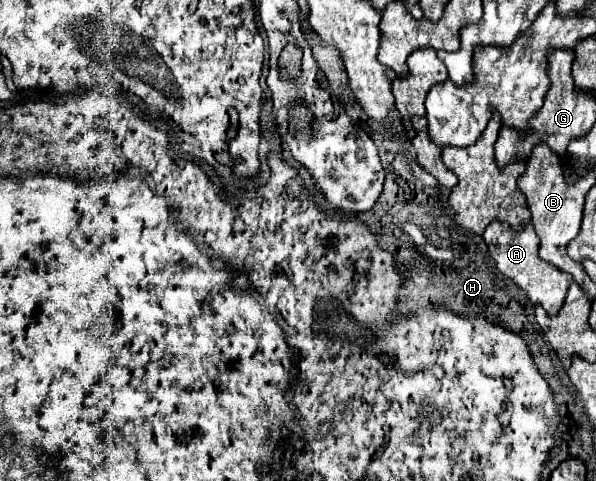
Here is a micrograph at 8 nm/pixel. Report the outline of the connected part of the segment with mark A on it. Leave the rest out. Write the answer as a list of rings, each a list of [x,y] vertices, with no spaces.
[[[491,222],[485,228],[483,238],[485,238],[485,244],[489,248],[491,258],[495,260],[497,270],[503,276],[507,276],[511,282],[515,282],[519,288],[523,288],[525,294],[529,296],[529,302],[541,304],[547,310],[549,316],[557,316],[557,312],[563,304],[563,298],[567,294],[567,288],[573,282],[573,278],[571,278],[571,274],[561,272],[559,268],[555,268],[555,266],[551,266],[551,264],[547,264],[539,258],[539,254],[537,254],[539,238],[535,236],[533,226],[527,224],[521,234],[515,234],[515,232],[511,232],[511,228],[507,224]]]

